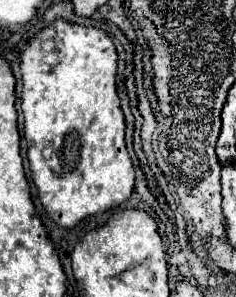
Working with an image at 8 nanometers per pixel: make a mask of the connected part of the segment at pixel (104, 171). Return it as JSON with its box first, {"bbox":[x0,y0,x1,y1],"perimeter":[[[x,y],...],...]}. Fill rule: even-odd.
{"bbox":[20,19,134,229],"perimeter":[[[62,19],[30,39],[20,57],[20,107],[24,115],[28,161],[32,161],[32,181],[46,217],[60,229],[72,229],[86,217],[122,205],[134,191],[134,167],[124,145],[124,115],[116,95],[116,57],[116,49],[104,31],[66,23]],[[46,147],[52,149],[48,157],[44,155]]]}

